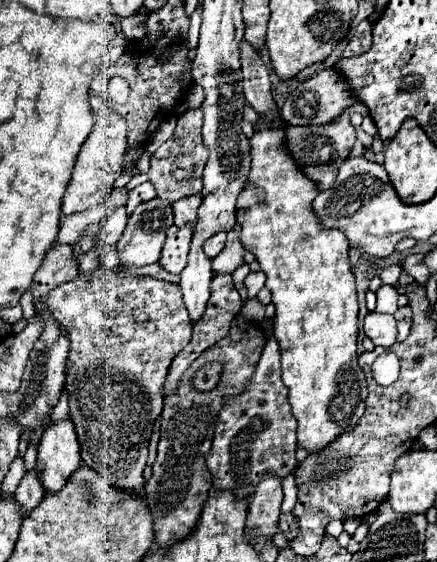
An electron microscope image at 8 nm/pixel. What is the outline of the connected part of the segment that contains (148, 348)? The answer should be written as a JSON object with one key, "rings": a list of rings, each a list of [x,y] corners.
{"rings":[[[101,266],[91,276],[79,274],[73,282],[57,286],[47,300],[47,308],[55,320],[67,328],[71,340],[65,388],[69,392],[69,416],[75,422],[81,444],[81,460],[93,470],[97,468],[113,486],[141,492],[145,484],[143,468],[147,462],[147,444],[163,408],[165,374],[171,360],[191,340],[191,320],[181,300],[179,286],[149,276],[139,278],[119,270],[111,272]]]}

